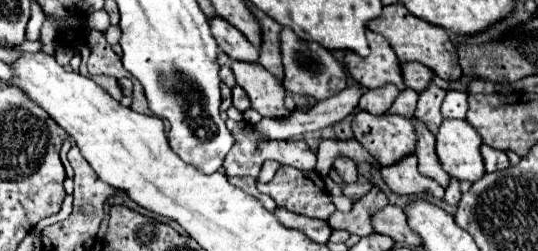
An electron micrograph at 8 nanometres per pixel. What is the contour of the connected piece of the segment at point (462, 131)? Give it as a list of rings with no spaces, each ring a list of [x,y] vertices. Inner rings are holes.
[[[444,119],[436,135],[436,153],[444,171],[458,179],[476,183],[484,177],[484,159],[480,153],[482,137],[468,121]]]

